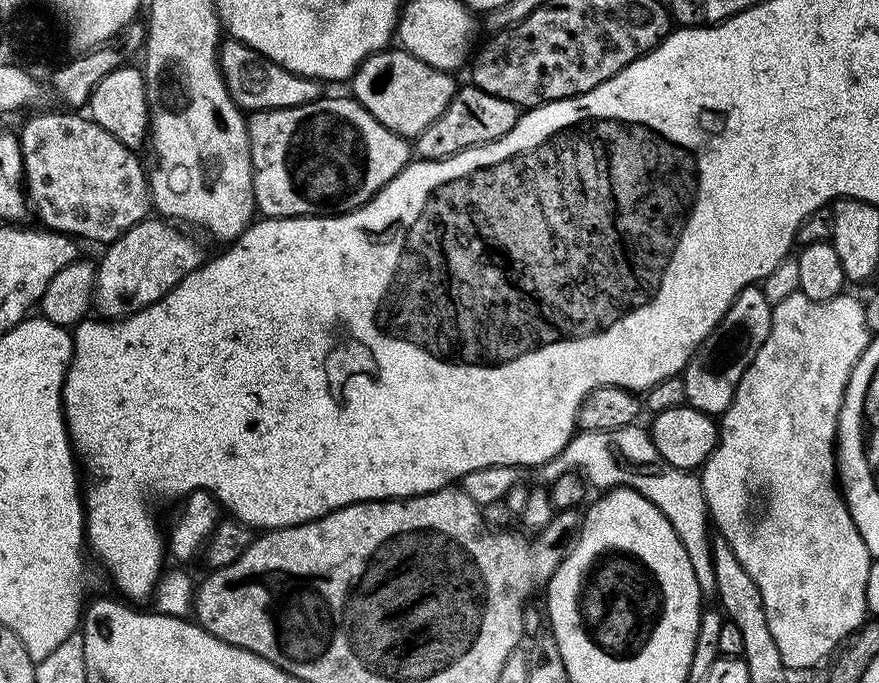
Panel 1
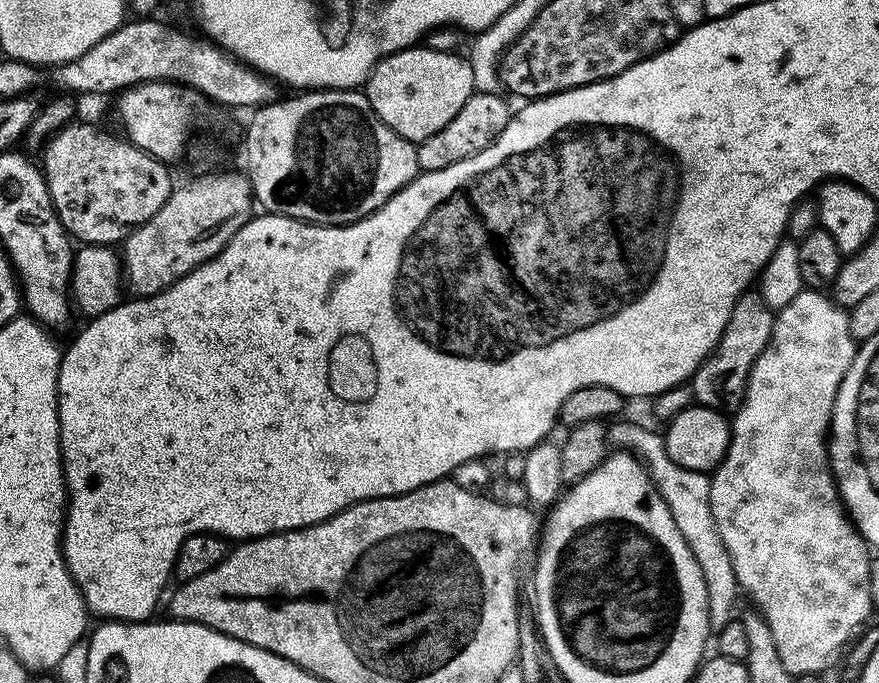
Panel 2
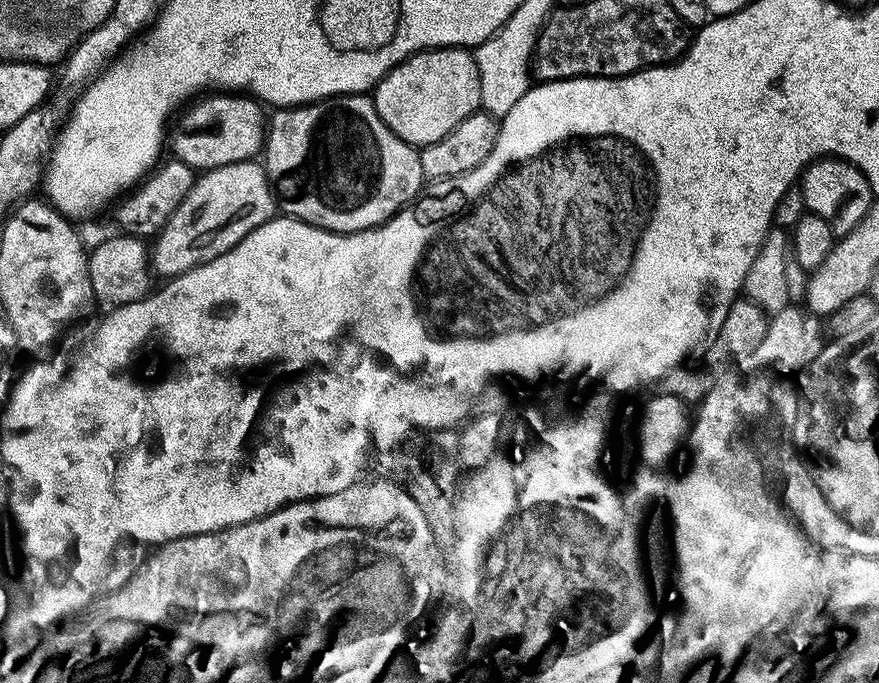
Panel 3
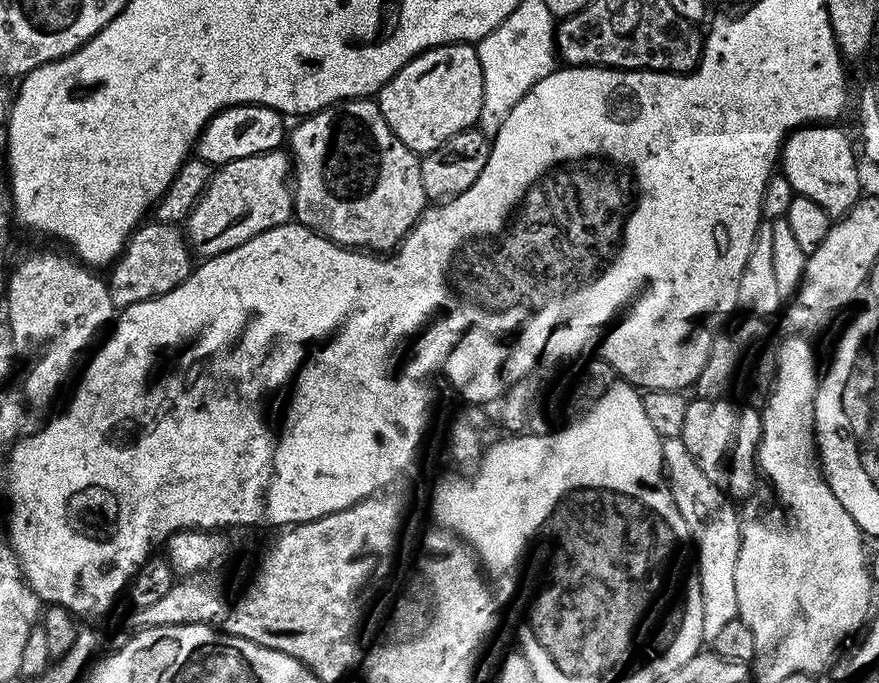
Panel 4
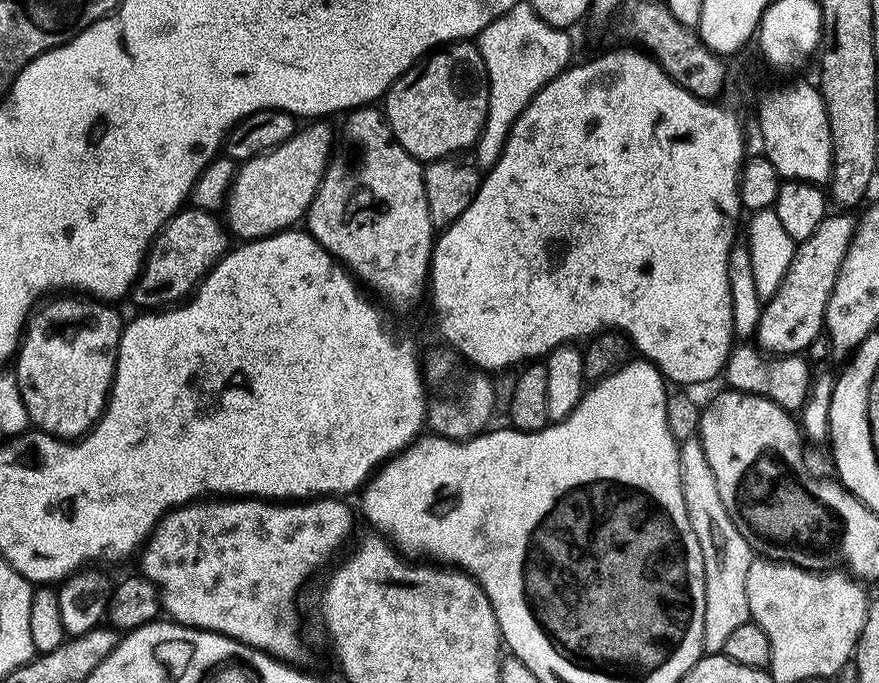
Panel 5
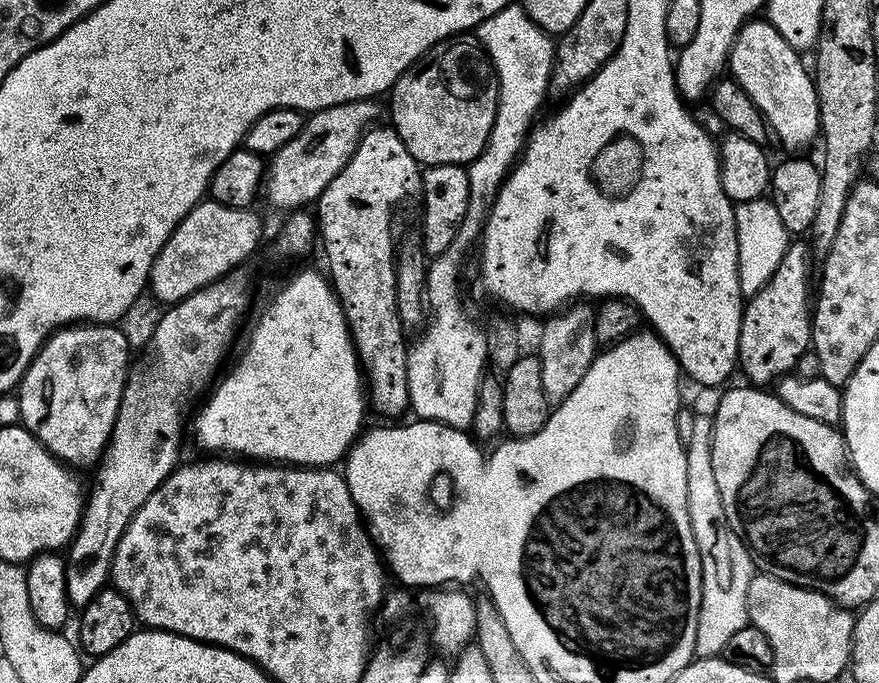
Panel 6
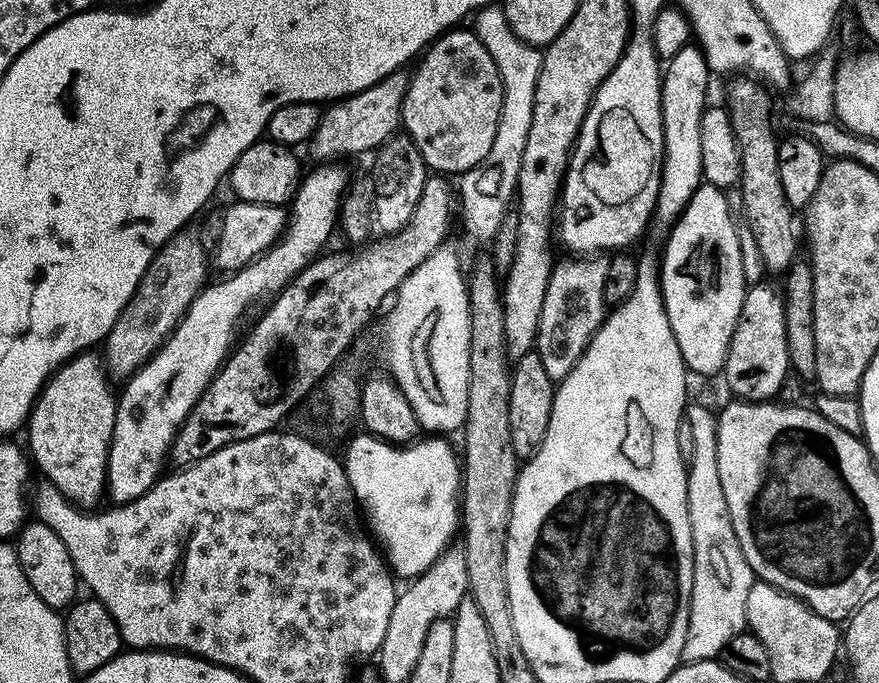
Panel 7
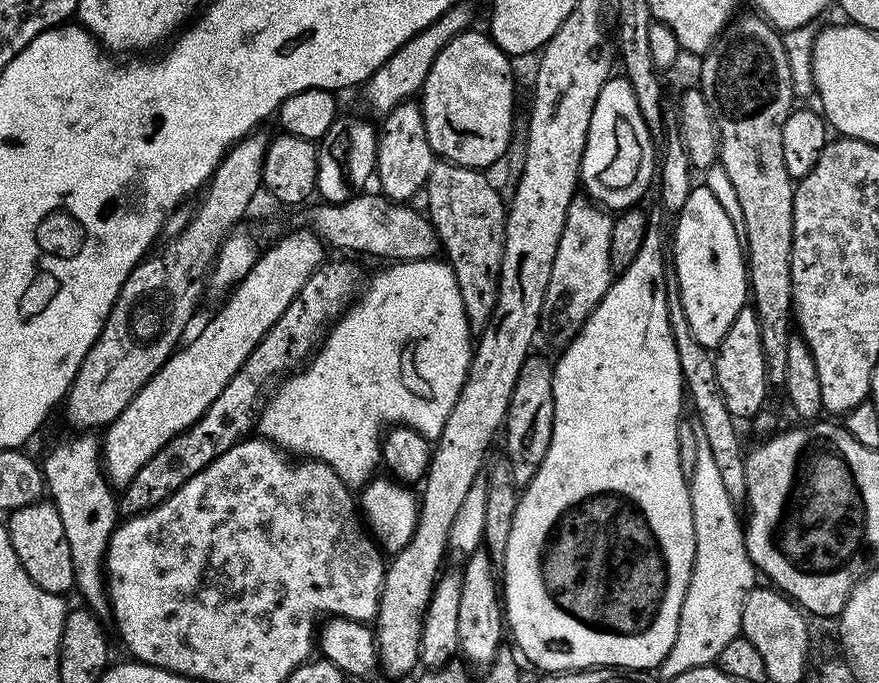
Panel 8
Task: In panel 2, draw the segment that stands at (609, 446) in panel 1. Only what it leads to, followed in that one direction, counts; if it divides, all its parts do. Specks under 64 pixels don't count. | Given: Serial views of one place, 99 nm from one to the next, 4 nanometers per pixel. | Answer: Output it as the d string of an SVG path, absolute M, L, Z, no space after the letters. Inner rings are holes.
M616 424L611 425L610 440L617 449L631 450L646 465L658 494L662 494L670 514L674 514L674 522L678 522L678 531L682 538L686 538L686 546L690 546L694 558L698 558L698 566L706 582L708 626L713 633L720 632L722 626L734 619L735 612L732 611L736 608L738 585L730 554L722 542L722 534L718 534L718 526L710 510L711 479L705 473L678 466L678 462L674 462L670 454L666 454L664 437L659 431L651 432L650 429L639 428L636 424Z

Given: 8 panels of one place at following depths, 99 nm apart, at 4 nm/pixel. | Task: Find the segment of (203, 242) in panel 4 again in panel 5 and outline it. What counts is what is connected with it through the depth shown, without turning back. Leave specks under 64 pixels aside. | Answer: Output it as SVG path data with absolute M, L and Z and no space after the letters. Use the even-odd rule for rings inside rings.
M308 122L301 127L282 146L278 146L269 152L263 152L261 156L255 156L243 161L239 165L236 179L232 181L232 187L226 197L226 212L228 208L228 220L226 224L233 233L237 232L241 241L258 240L261 236L272 236L278 230L291 229L293 226L305 219L306 213L312 199L316 196L316 191L324 180L324 171L334 155L334 132L324 125L324 122Z

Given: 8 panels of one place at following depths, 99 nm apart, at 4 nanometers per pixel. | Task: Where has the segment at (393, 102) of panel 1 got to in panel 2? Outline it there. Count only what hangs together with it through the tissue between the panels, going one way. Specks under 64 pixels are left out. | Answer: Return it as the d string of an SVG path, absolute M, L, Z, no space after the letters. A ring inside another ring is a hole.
M413 46L379 60L366 81L366 95L376 117L390 126L390 130L413 142L438 134L476 91L474 70L470 70L463 55L456 55L455 51Z

